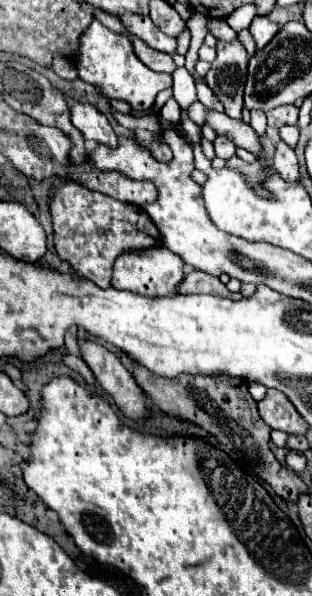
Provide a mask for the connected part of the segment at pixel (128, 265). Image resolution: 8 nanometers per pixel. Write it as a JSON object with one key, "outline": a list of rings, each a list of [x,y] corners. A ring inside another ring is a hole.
{"outline":[[[153,247],[153,249],[121,255],[113,267],[113,287],[149,297],[157,297],[157,295],[165,297],[177,293],[177,285],[183,281],[183,277],[185,277],[185,263],[167,247]]]}

